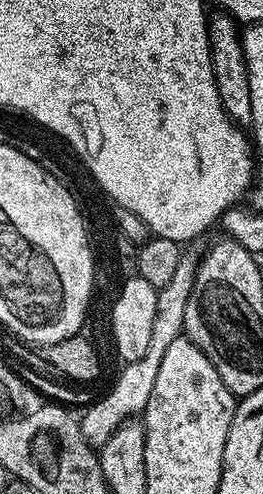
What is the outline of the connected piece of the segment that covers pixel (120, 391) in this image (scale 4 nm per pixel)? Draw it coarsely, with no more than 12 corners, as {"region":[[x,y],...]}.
{"region":[[185,248],[159,290],[151,342],[125,364],[108,394],[79,418],[101,447],[143,414],[164,352],[183,319],[202,251]]}

